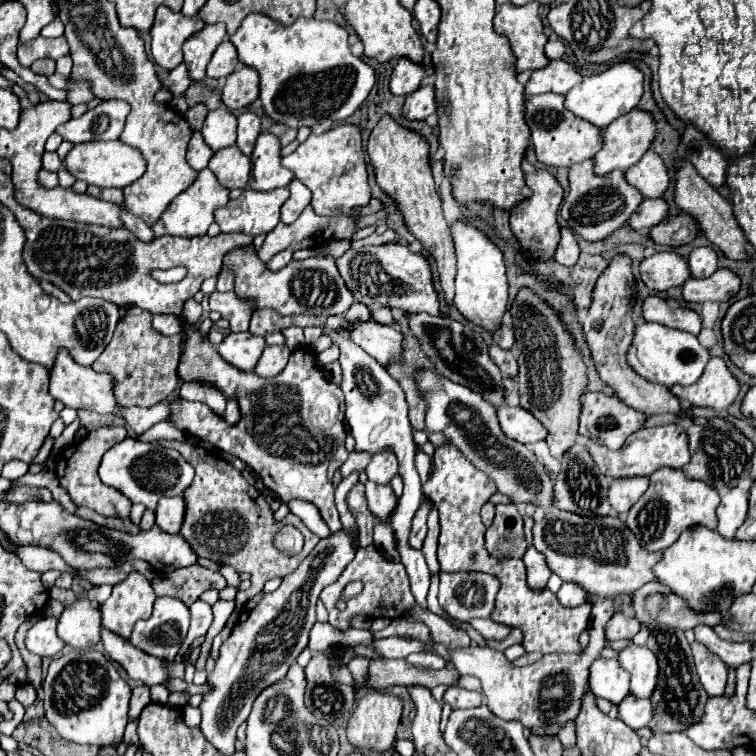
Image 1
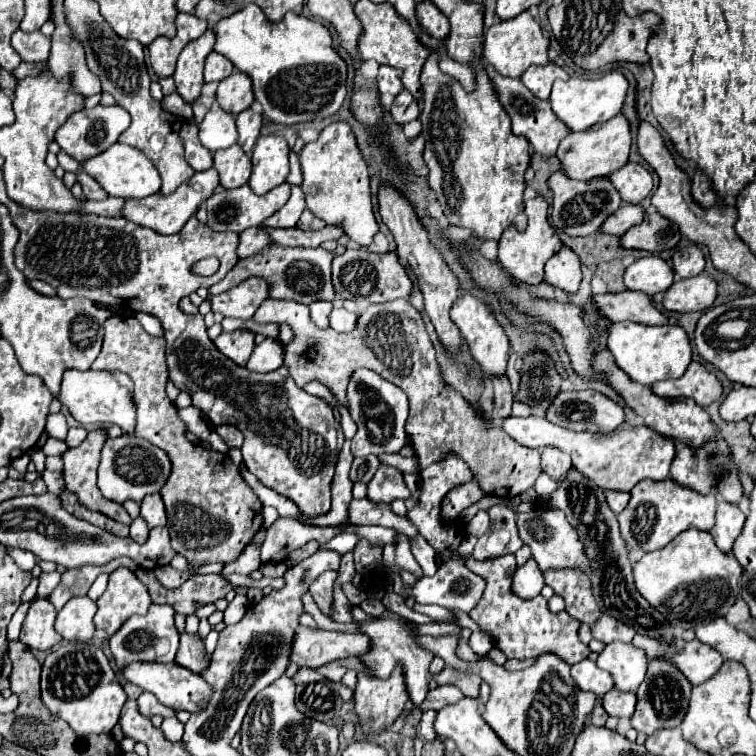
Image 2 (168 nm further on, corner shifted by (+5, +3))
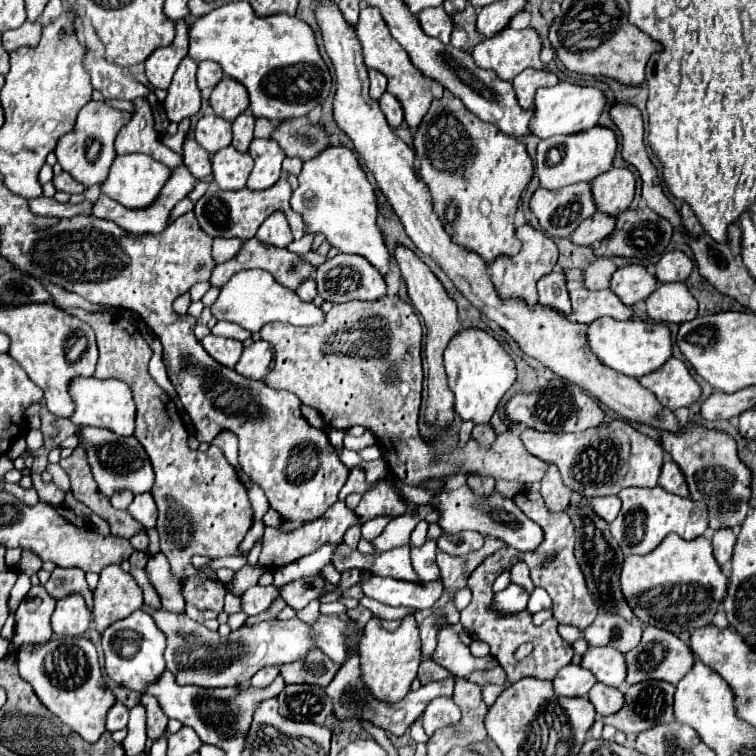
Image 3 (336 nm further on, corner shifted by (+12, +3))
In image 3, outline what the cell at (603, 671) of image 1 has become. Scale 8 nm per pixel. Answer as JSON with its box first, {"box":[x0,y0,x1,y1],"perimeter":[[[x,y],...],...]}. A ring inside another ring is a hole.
{"box":[552,664,596,698],"perimeter":[[[568,664],[564,666],[558,674],[556,680],[552,680],[556,698],[574,698],[574,696],[588,696],[590,688],[596,684],[596,678],[592,672],[580,668],[578,664]]]}

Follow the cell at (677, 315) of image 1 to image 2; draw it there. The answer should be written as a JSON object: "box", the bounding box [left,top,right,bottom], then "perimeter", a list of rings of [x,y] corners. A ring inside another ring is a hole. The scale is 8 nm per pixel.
{"box":[595,292,669,324],"perimeter":[[[617,292],[617,294],[597,294],[595,304],[603,316],[611,322],[639,322],[639,324],[669,324],[665,312],[659,312],[649,296],[643,292]]]}

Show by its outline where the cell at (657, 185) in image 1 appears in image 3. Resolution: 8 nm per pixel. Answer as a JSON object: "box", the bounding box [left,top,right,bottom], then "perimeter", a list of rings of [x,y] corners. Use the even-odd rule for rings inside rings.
{"box":[590,168,636,218],"perimeter":[[[610,168],[590,182],[594,204],[600,212],[616,218],[634,198],[636,180],[628,168]]]}

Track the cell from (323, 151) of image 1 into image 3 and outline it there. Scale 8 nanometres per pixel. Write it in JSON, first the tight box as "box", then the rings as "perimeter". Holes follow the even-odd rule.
{"box":[290,144,392,276],"perimeter":[[[334,144],[316,156],[316,160],[304,162],[298,182],[300,186],[292,194],[290,204],[302,216],[306,234],[322,232],[330,246],[338,248],[342,254],[358,254],[366,258],[382,276],[386,276],[390,272],[392,256],[384,244],[382,230],[376,226],[378,202],[358,156],[346,146]]]}

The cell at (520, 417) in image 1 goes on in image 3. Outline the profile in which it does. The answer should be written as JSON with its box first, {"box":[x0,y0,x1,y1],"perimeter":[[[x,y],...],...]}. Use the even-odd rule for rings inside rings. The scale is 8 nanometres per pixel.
{"box":[520,422,664,498],"perimeter":[[[602,422],[600,426],[578,434],[544,434],[536,430],[524,430],[520,438],[530,454],[546,464],[556,464],[562,474],[562,482],[586,498],[618,494],[627,487],[652,488],[658,484],[664,458],[662,446],[626,422],[622,422],[622,428],[618,422]]]}

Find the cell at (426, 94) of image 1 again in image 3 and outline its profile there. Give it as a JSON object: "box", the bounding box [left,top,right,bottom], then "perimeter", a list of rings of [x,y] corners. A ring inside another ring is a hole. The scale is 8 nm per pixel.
{"box":[378,92,404,128],"perimeter":[[[386,92],[378,102],[380,102],[380,108],[382,108],[388,124],[390,124],[392,128],[398,128],[398,126],[404,122],[404,114],[402,114],[400,102],[398,102],[392,94],[388,94],[388,92]]]}

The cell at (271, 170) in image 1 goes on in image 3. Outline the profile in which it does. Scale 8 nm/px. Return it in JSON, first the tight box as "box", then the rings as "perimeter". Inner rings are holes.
{"box":[248,140,286,190],"perimeter":[[[252,140],[248,154],[254,158],[254,170],[248,178],[248,188],[266,190],[274,186],[280,178],[282,160],[286,158],[284,150],[276,144],[276,140]]]}

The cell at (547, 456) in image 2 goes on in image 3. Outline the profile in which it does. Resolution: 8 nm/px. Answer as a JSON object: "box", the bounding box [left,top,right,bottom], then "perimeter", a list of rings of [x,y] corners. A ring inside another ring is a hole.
{"box":[540,464,572,512],"perimeter":[[[552,464],[548,466],[548,472],[542,480],[540,494],[550,512],[564,512],[570,506],[572,490],[564,488],[564,482],[560,480],[560,472],[556,472],[556,466],[552,466]]]}

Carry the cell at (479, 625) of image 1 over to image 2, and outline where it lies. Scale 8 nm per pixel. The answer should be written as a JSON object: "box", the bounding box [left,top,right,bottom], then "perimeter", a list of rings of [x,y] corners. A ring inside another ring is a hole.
{"box":[413,604,457,622],"perimeter":[[[415,604],[413,610],[415,612],[421,612],[421,614],[427,614],[429,618],[433,618],[437,622],[457,622],[457,616],[451,610],[443,608],[443,606],[423,606],[423,604]]]}

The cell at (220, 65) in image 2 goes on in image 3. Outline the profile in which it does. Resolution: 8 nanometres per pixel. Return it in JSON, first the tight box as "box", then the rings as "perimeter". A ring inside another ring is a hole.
{"box":[196,62,224,90],"perimeter":[[[200,62],[196,78],[198,78],[198,88],[204,90],[204,88],[214,88],[224,78],[224,74],[220,72],[220,66],[216,62]]]}

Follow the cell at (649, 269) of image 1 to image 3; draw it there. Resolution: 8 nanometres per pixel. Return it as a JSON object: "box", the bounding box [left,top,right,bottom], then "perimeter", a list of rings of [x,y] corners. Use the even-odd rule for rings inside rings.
{"box":[610,264,656,306],"perimeter":[[[630,264],[614,272],[610,290],[620,296],[626,306],[634,306],[640,300],[646,300],[656,290],[656,284],[656,278],[648,274],[642,264]]]}

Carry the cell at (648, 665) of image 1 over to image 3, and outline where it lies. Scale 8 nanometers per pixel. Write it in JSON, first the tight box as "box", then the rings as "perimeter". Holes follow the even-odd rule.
{"box":[582,646,626,688],"perimeter":[[[590,646],[584,654],[582,654],[582,668],[590,670],[598,682],[606,684],[606,686],[614,686],[620,688],[626,680],[626,660],[622,652],[616,652],[610,646],[604,648],[594,648]]]}

